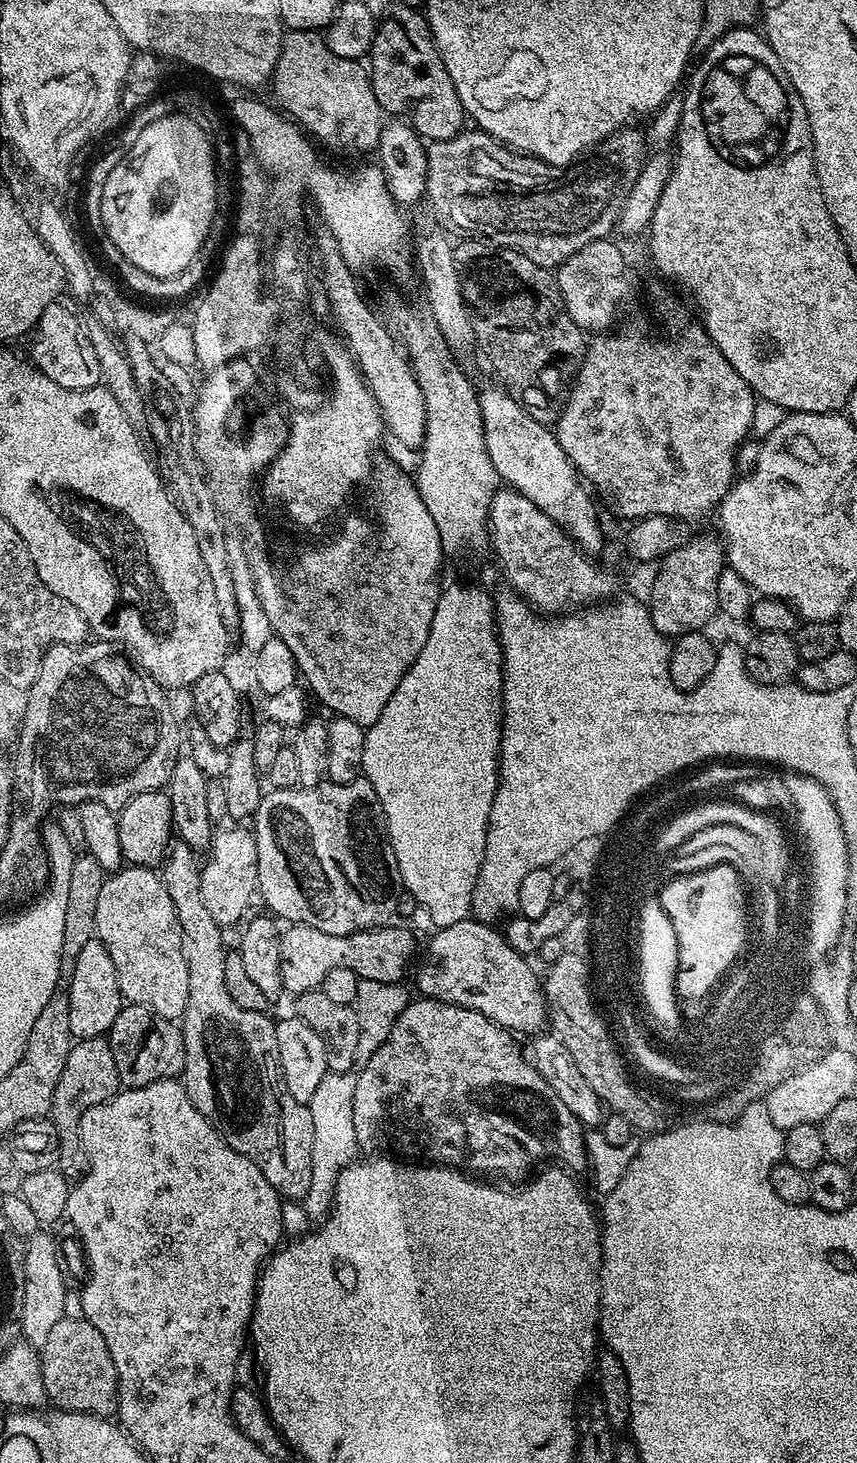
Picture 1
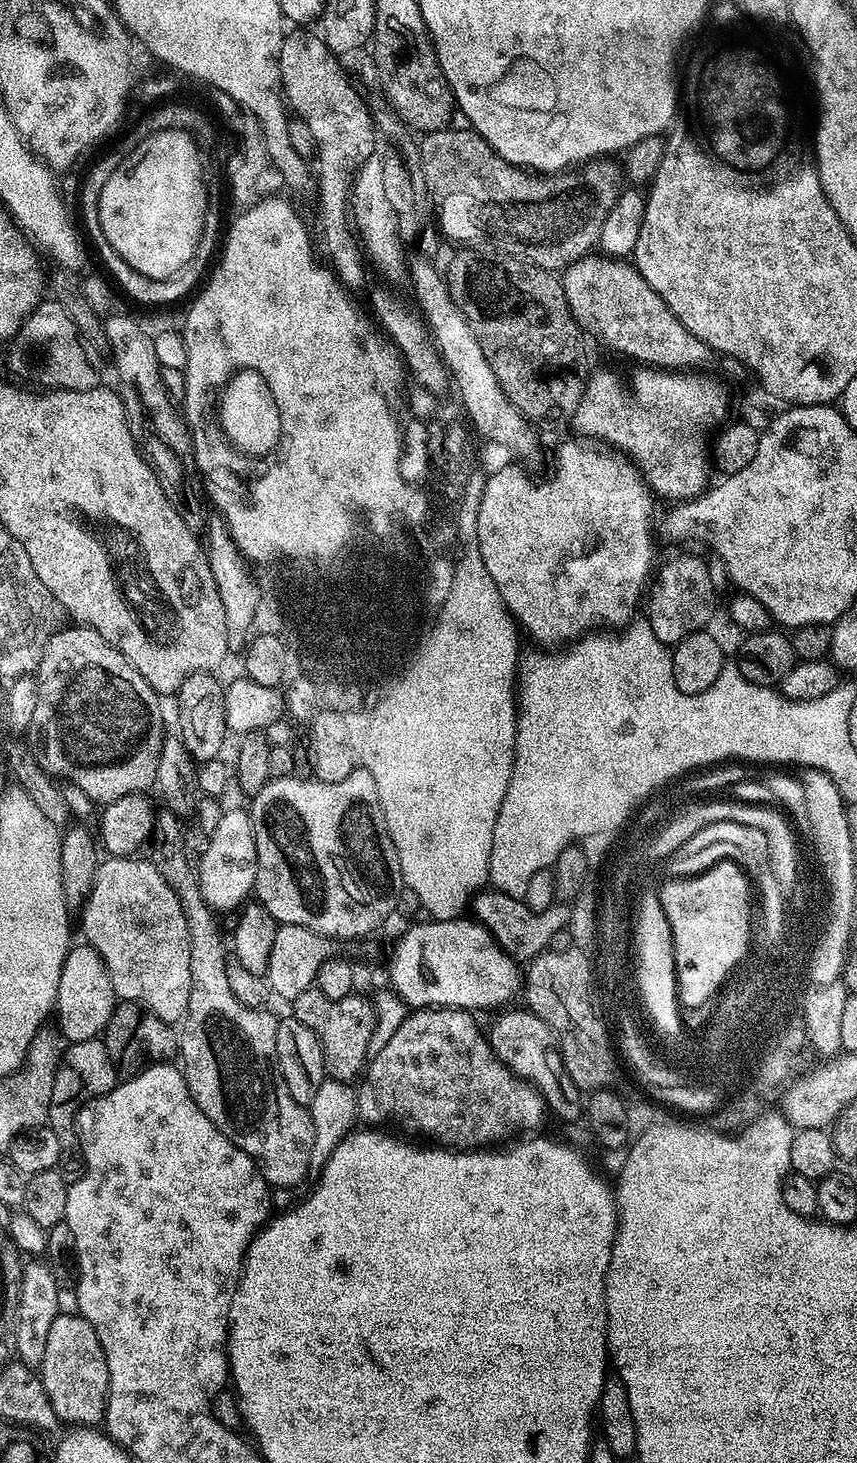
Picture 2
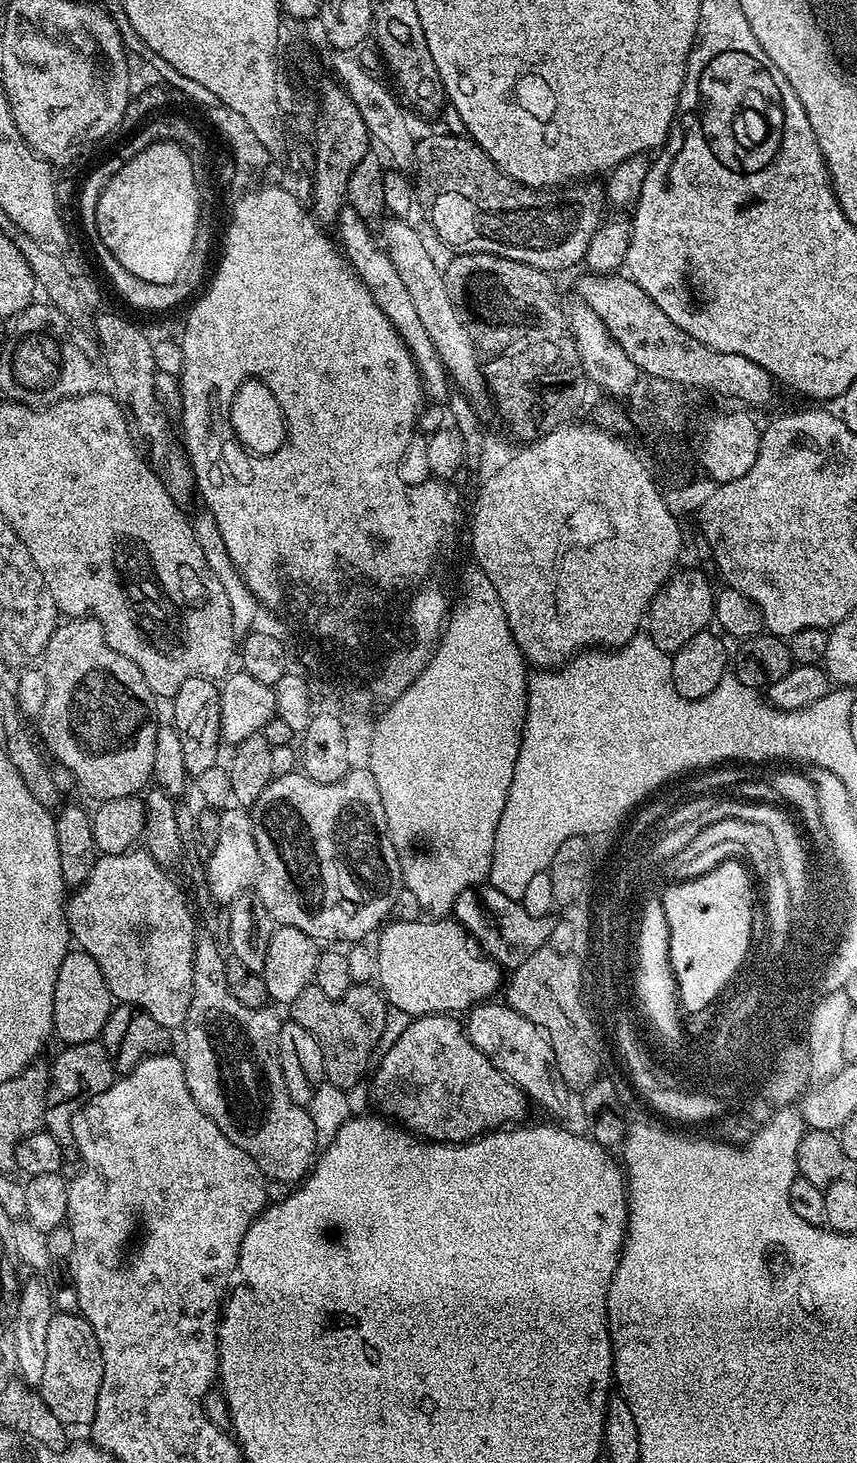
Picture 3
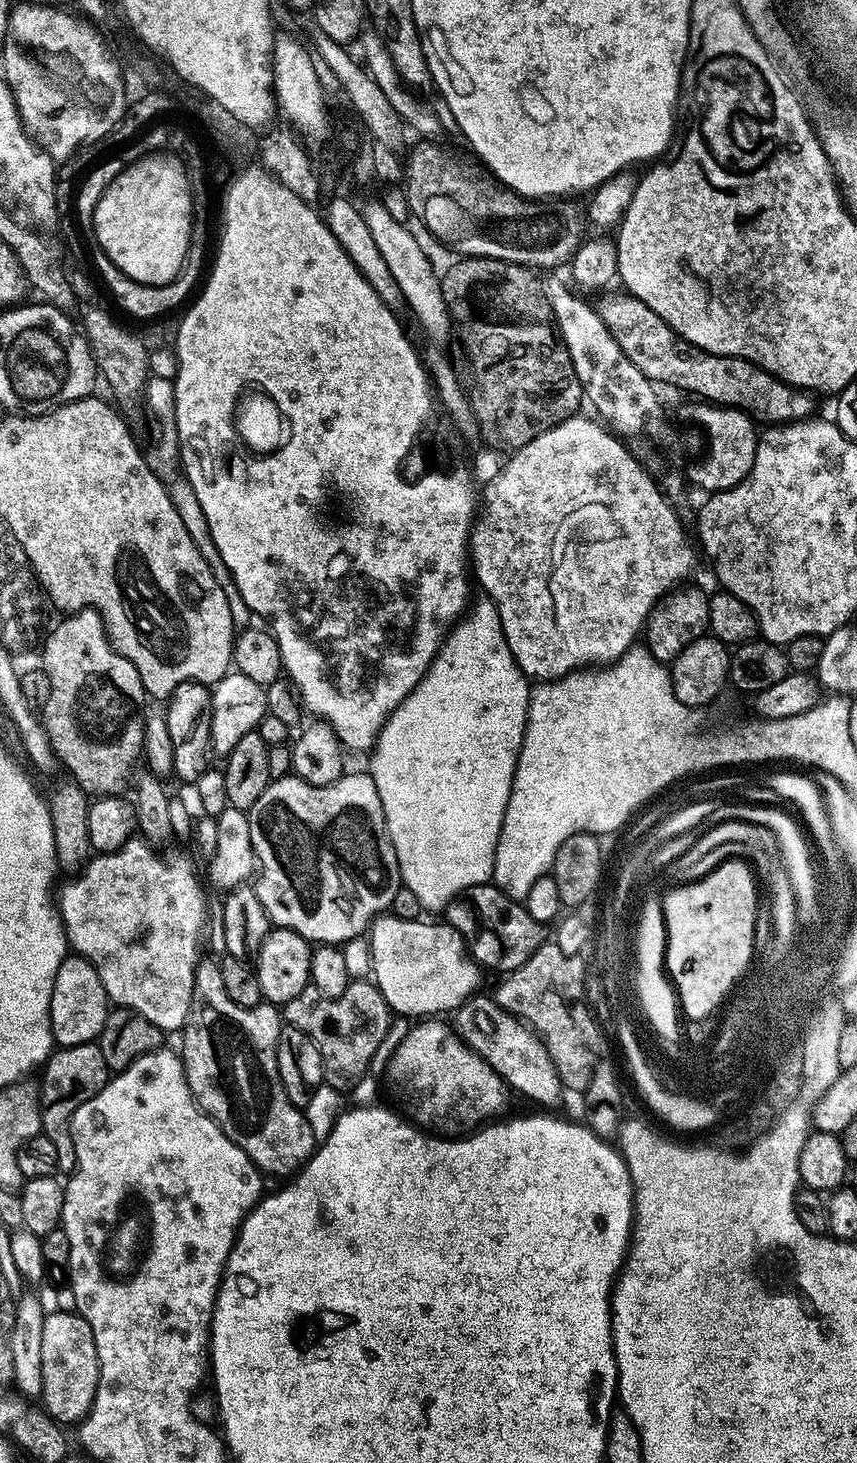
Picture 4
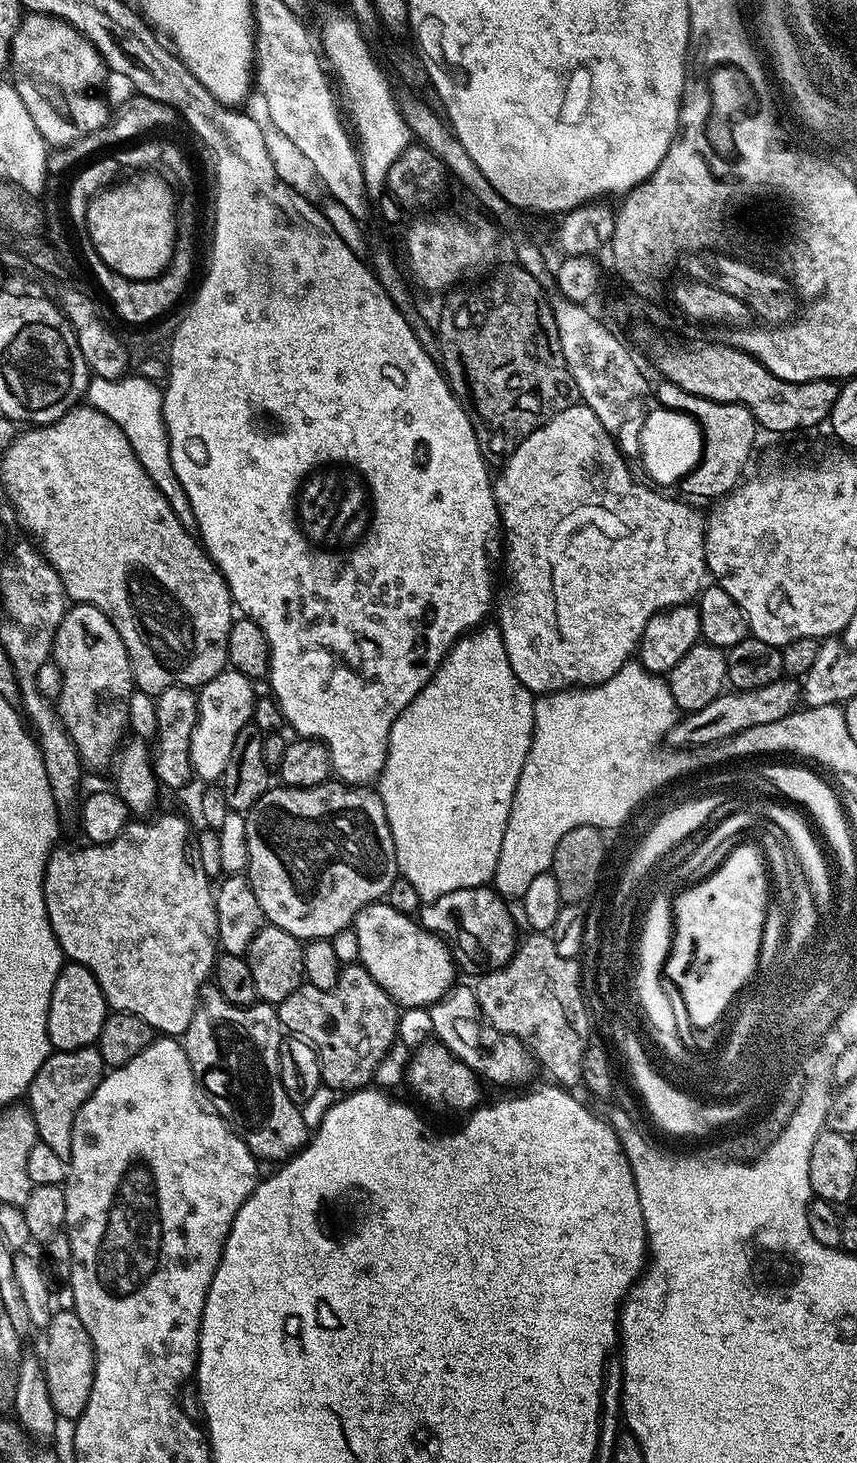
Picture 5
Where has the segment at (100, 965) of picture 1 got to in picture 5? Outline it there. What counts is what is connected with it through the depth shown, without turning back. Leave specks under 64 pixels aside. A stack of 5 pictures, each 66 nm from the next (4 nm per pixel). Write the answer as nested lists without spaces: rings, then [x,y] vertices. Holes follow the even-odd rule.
[[[65,963],[58,974],[58,982],[54,982],[54,994],[50,994],[48,1037],[53,1049],[69,1052],[95,1045],[96,1039],[102,1034],[102,1022],[108,1017],[109,1011],[102,986],[98,986],[94,974],[90,974],[90,970],[81,964]]]

